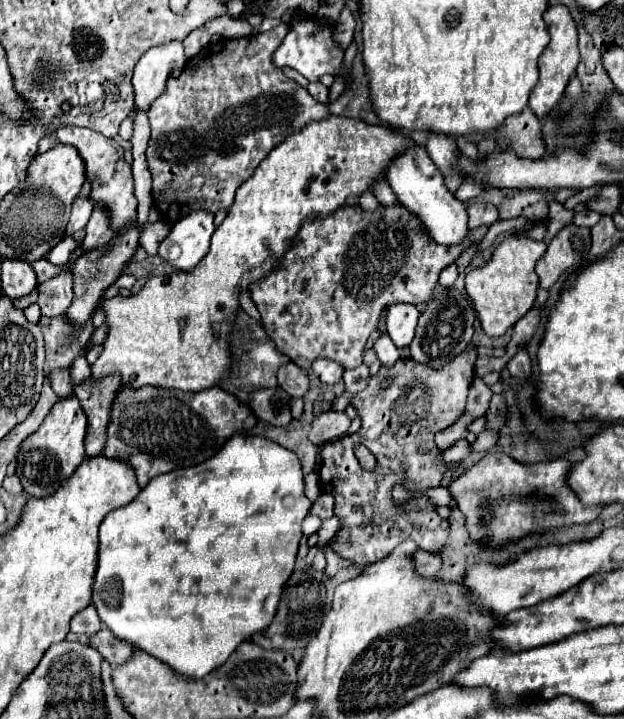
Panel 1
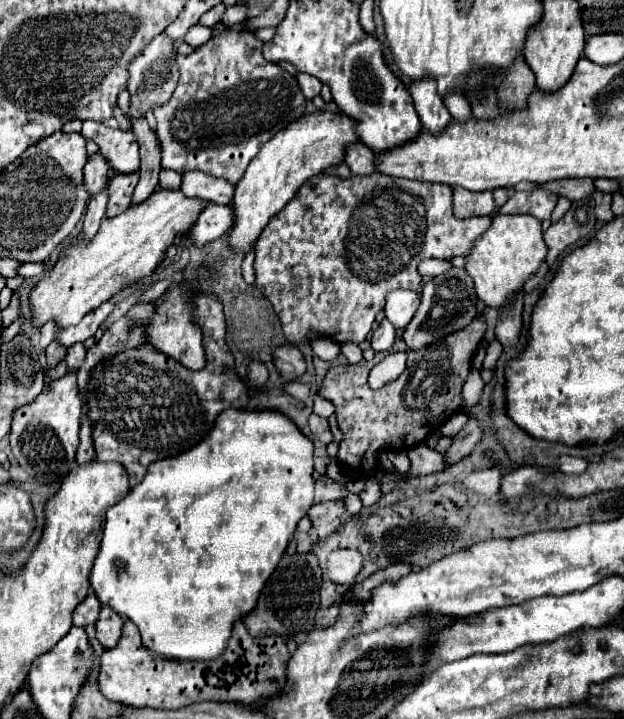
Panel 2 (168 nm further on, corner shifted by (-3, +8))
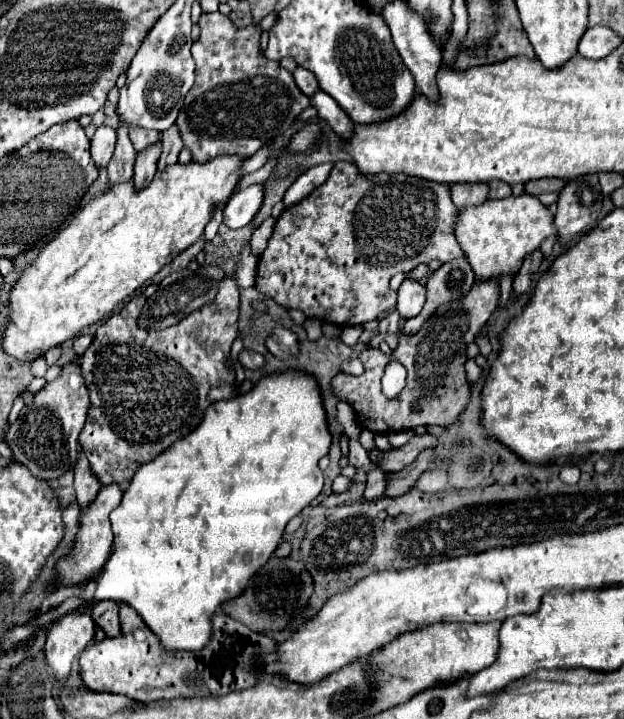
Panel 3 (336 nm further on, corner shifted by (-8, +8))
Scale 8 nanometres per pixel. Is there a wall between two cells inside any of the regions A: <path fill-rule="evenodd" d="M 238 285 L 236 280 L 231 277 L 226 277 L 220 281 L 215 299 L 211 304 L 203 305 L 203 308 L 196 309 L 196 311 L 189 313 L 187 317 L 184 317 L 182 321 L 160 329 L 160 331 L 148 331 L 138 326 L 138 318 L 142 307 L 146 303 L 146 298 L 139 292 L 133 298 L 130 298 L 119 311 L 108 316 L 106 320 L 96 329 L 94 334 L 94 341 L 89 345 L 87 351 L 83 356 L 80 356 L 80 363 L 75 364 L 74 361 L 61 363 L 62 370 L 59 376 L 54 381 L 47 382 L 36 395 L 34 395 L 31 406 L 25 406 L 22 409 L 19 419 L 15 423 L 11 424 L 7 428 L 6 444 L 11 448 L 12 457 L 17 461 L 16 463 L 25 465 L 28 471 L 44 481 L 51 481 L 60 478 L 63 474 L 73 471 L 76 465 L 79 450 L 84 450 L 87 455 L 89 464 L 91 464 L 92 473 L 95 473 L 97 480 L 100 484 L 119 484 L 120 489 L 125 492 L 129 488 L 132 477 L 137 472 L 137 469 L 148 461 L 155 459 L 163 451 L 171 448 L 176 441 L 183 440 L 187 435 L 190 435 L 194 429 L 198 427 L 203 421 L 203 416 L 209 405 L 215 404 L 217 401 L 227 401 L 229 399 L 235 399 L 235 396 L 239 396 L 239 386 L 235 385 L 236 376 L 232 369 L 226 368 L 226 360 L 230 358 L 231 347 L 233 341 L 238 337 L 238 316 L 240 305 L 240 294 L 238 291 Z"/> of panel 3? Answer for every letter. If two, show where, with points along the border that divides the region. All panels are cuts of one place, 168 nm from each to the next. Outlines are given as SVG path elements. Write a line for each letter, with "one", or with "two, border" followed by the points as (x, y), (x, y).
A: two, border (79, 363), (89, 396), (89, 408), (78, 435), (78, 442), (81, 448)

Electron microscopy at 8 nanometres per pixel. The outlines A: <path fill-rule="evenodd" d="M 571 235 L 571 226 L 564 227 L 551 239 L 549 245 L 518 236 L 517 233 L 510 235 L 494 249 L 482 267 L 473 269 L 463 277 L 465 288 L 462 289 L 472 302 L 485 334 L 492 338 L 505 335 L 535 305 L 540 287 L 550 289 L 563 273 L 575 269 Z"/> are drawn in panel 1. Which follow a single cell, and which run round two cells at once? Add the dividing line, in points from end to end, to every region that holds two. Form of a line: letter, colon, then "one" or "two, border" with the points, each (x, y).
A: two, border (548, 245), (544, 254), (535, 265), (540, 286)

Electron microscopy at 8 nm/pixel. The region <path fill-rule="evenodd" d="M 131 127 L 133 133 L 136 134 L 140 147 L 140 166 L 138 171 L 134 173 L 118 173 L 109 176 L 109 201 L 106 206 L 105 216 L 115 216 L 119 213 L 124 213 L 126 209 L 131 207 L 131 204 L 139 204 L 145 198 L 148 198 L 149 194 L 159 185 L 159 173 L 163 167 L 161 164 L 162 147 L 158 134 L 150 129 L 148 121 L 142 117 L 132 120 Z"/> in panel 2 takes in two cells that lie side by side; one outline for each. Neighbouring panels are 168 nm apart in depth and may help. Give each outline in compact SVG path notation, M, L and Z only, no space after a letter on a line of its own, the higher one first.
M139 117L137 120L132 120L131 127L140 147L140 166L137 171L139 180L133 193L132 204L139 204L159 185L159 173L163 168L162 147L158 134L150 129L145 118Z
M137 172L118 173L109 176L109 201L106 206L105 216L115 216L119 213L124 213L126 209L131 207L133 193L138 180Z

